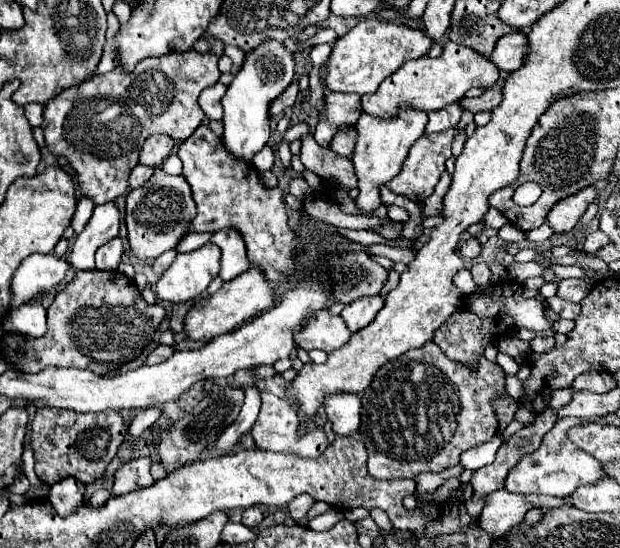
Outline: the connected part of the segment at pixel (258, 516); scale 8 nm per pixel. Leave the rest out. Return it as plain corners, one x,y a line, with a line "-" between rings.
250,506
244,510
244,516
242,516
242,524
248,526
248,528
256,528
260,522
262,522
264,514
260,512
258,506

